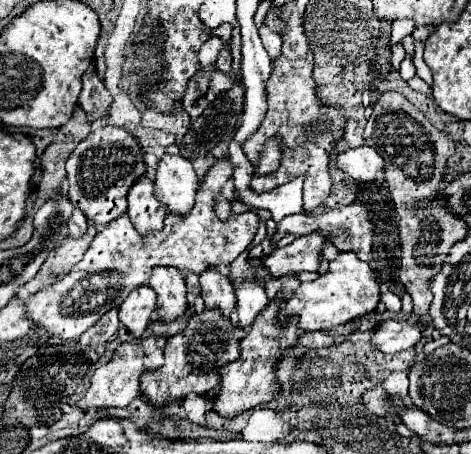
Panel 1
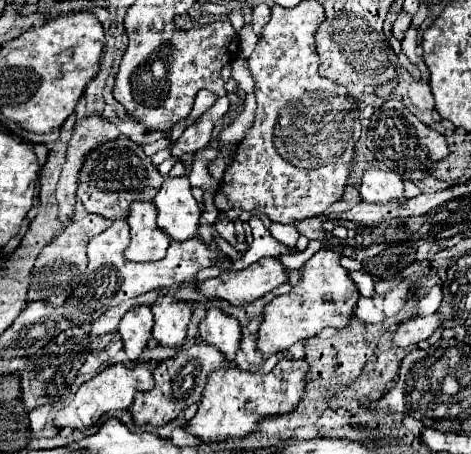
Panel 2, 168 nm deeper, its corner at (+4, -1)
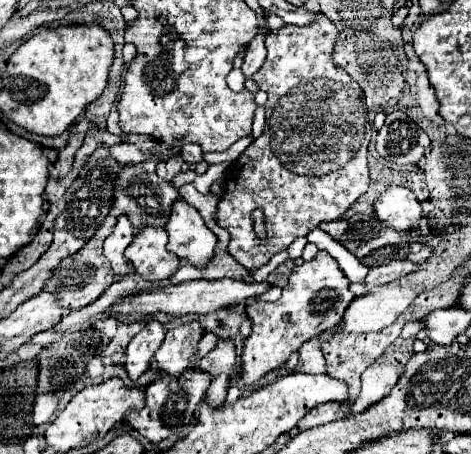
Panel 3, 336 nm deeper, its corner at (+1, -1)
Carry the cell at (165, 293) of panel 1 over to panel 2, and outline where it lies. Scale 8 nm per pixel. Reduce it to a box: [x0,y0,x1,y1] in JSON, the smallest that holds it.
[152,293,192,347]

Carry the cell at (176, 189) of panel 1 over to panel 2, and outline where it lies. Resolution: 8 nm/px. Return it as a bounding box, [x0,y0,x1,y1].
[154,177,200,241]

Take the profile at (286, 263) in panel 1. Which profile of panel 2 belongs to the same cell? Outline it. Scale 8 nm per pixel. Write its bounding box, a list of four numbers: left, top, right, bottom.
[198,257,288,305]

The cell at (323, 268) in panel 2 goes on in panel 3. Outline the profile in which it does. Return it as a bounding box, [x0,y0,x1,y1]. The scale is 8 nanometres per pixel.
[239,251,355,385]

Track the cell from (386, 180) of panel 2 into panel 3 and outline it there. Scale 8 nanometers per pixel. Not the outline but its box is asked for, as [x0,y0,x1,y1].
[375,185,423,231]

